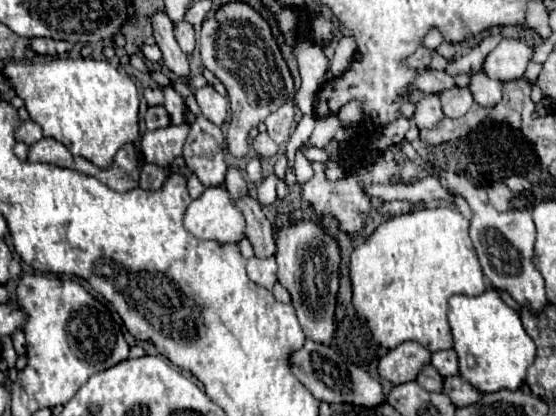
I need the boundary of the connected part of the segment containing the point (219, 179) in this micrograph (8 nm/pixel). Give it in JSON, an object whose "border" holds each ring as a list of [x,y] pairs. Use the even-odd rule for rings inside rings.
{"border":[[[171,81],[174,90],[183,98],[187,107],[196,116],[195,122],[190,125],[190,131],[183,146],[183,158],[185,164],[191,172],[197,174],[197,178],[201,180],[203,186],[219,186],[225,180],[225,172],[227,172],[227,164],[225,164],[224,136],[220,127],[207,120],[200,112],[199,106],[195,100],[191,88],[187,84],[182,84],[177,81]],[[215,138],[215,140],[212,140]]]}

